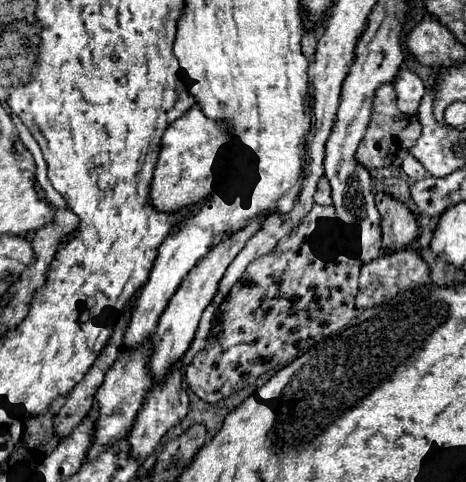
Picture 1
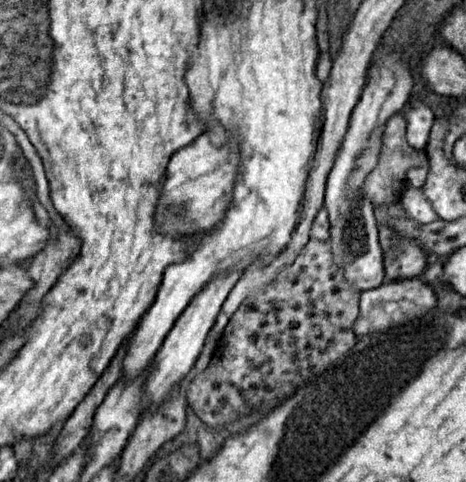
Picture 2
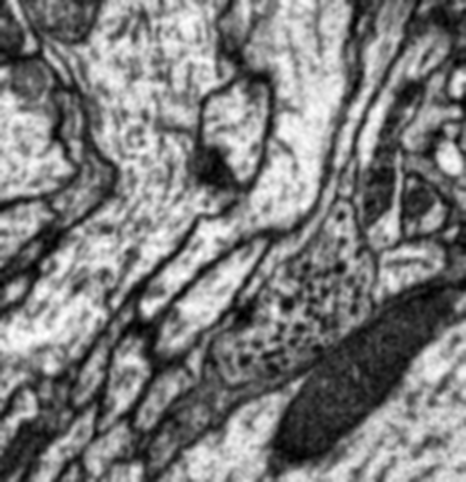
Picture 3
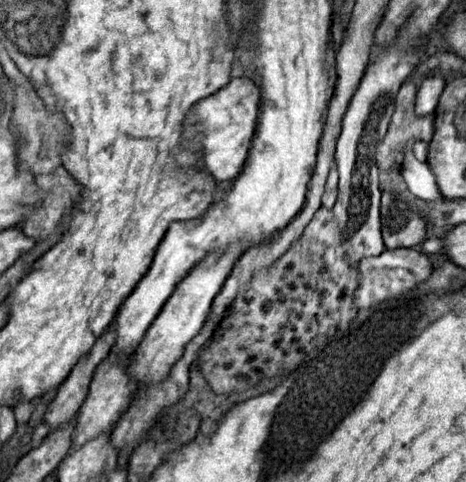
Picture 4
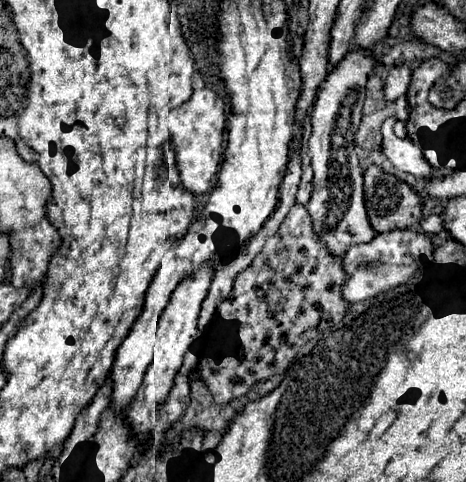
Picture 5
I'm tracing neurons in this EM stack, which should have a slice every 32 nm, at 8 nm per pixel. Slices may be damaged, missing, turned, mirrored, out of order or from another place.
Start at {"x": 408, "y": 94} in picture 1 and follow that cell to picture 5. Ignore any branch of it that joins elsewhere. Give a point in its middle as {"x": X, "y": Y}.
{"x": 399, "y": 77}

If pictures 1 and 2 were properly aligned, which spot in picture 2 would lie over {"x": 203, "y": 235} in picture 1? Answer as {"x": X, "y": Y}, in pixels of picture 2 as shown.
{"x": 206, "y": 261}

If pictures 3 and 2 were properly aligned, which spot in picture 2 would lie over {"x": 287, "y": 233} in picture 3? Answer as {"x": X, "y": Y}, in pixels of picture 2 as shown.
{"x": 253, "y": 271}

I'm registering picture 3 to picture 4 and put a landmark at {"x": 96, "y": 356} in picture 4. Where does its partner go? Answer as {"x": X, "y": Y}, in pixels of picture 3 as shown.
{"x": 113, "y": 337}

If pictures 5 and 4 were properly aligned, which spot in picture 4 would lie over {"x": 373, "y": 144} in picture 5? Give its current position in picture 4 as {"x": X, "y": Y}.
{"x": 393, "y": 161}

